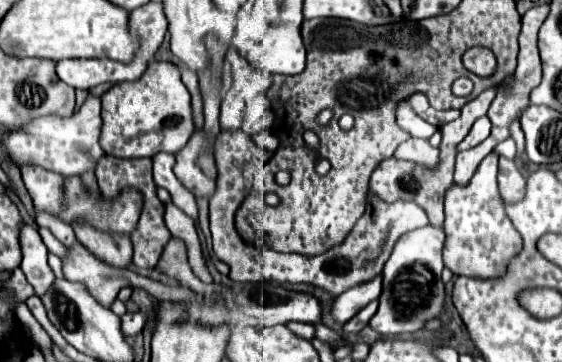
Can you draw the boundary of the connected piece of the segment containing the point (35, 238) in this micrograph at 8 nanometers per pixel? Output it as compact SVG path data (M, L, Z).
M22 224L20 240L22 240L22 254L24 254L20 268L26 276L26 280L36 290L36 294L42 296L42 292L46 292L50 288L50 284L54 282L52 268L48 266L48 250L46 250L40 234L28 224Z

